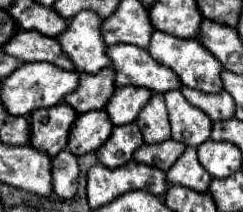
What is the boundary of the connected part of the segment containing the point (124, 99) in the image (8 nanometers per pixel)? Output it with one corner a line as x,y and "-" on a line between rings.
121,86
113,92
111,100
105,106
105,112
109,112
109,118
115,126
131,124
141,108
147,104
153,92
139,86

